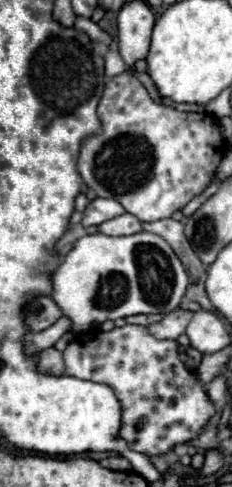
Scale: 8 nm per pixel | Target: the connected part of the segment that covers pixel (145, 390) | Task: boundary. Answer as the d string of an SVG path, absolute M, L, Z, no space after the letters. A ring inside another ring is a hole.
M124 325L116 327L108 333L90 331L86 335L76 337L64 349L64 375L72 375L78 379L90 379L98 383L106 383L116 391L116 397L122 405L122 427L120 437L128 441L128 447L144 453L144 455L160 455L172 449L178 443L194 439L212 417L214 409L210 409L210 401L206 401L206 389L196 379L196 373L190 373L182 361L178 361L176 341L160 341L146 333L146 327L140 325Z

